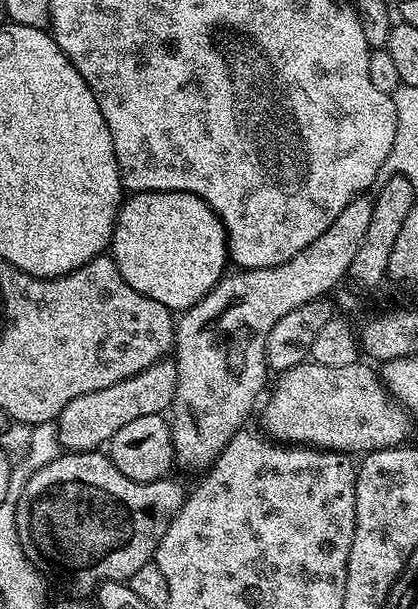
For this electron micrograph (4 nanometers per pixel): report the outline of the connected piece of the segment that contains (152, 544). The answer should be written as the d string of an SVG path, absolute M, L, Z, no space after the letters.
M94 450L60 453L57 460L45 464L45 468L37 471L27 481L21 492L17 502L17 536L21 536L21 548L25 552L25 556L34 564L36 570L47 576L52 574L53 577L60 578L65 585L76 586L79 590L94 591L103 582L127 582L133 576L133 572L137 572L137 568L141 568L145 563L154 559L155 549L161 540L161 536L165 536L169 524L175 519L177 512L183 506L185 489L183 490L182 484L174 482L173 479L174 477L168 476L159 478L156 482L134 482L129 480L129 476L125 476L111 463L111 459L106 453Z

